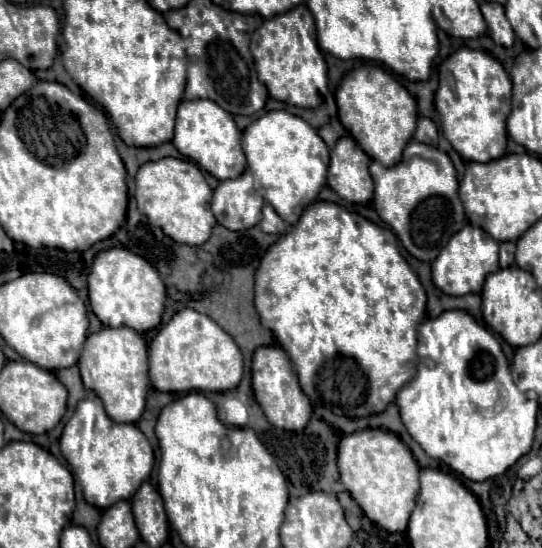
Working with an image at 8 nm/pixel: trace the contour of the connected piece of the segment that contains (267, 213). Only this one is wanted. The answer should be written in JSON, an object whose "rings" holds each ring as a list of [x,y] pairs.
{"rings":[[[266,204],[262,208],[262,222],[260,222],[260,228],[266,232],[266,234],[284,234],[288,228],[284,224],[284,220],[276,214],[276,210]]]}

